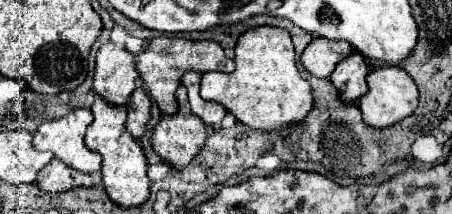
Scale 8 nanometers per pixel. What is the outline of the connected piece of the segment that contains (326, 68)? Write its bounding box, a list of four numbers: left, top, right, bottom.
[301,37,351,77]

